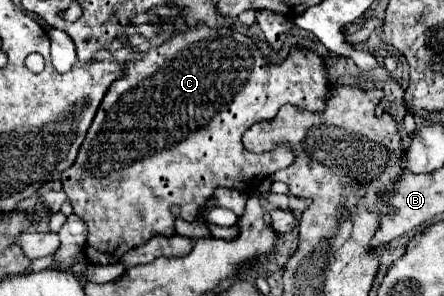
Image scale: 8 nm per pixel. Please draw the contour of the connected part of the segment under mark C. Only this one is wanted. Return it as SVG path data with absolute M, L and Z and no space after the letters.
M198 26L198 28L190 28L182 34L174 34L168 42L164 42L158 48L150 48L144 54L144 60L138 62L126 62L126 76L116 80L116 84L112 84L98 108L98 114L88 130L88 138L84 140L84 144L80 146L80 152L74 160L74 164L62 174L62 188L68 194L68 200L74 208L74 214L80 216L86 224L88 224L88 242L86 242L86 258L90 264L116 264L120 262L122 254L126 254L130 248L138 248L140 244L146 244L152 236L174 236L176 228L174 228L174 216L170 212L172 204L184 204L184 220L186 222L194 222L196 216L200 214L200 210L206 206L206 202L212 198L216 188L236 188L244 194L254 194L258 190L258 186L262 184L264 178L272 176L274 172L290 166L294 162L294 154L290 148L286 146L278 146L272 152L264 152L264 154L254 154L248 152L242 146L242 136L244 132L254 124L254 122L268 122L274 120L276 112L280 110L282 104L294 104L302 110L310 110L310 112L322 112L326 108L326 94L328 94L328 76L326 76L326 68L322 64L322 60L310 52L310 50L300 50L300 48L292 48L290 56L278 64L272 66L268 64L260 50L254 46L254 42L250 38L246 38L244 34L236 32L234 28L208 28L208 26Z

